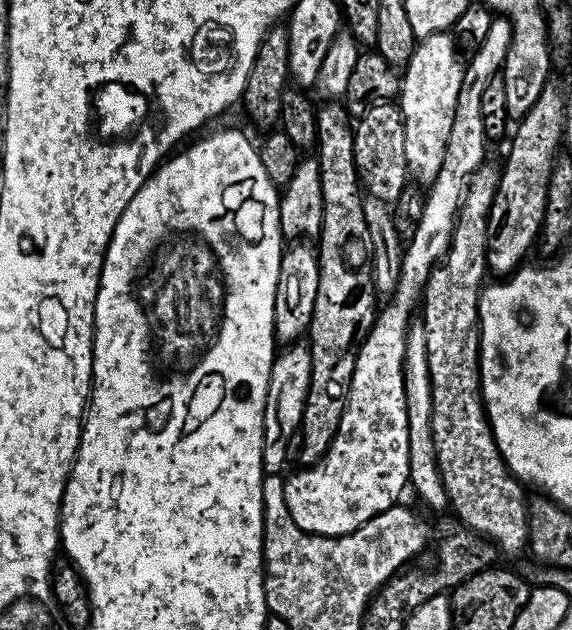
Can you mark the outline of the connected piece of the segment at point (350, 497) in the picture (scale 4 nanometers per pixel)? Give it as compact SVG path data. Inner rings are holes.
M364 350L361 355L361 367L353 373L353 381L351 382L351 392L347 398L347 408L343 410L341 417L341 425L337 429L337 433L333 437L333 441L329 445L327 454L319 460L318 463L308 466L306 469L299 469L296 475L287 475L284 482L284 499L285 505L288 506L292 519L303 531L310 535L348 535L353 533L361 525L365 525L365 521L369 521L373 517L377 517L381 513L385 513L385 509L396 506L400 502L399 494L403 490L408 490L411 474L409 473L409 417L407 416L407 402L405 401L405 389L403 388L403 372L397 366L400 362L396 352L386 350Z

